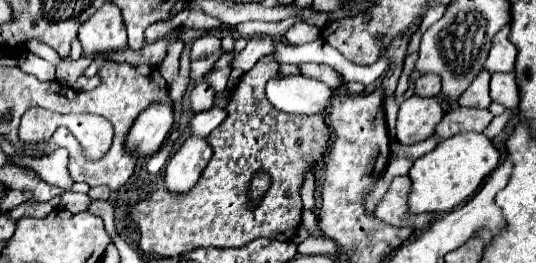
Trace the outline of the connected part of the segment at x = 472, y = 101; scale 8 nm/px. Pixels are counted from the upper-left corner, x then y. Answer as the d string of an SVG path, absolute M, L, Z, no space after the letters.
M486 70L478 72L478 76L472 80L466 92L458 98L458 104L466 108L488 108L492 102L488 94L488 82L490 82L490 72Z

